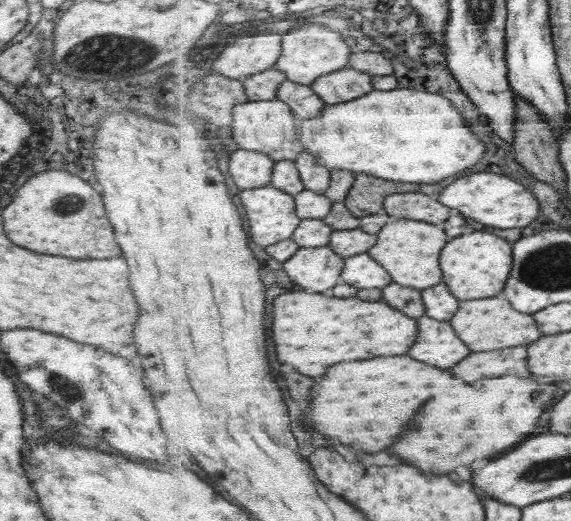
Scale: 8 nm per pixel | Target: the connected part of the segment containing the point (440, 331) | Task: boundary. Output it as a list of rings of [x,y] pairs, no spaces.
[[[426,314],[419,319],[421,335],[417,344],[407,353],[418,361],[452,369],[473,355],[473,349],[462,341],[449,321],[438,321]]]

